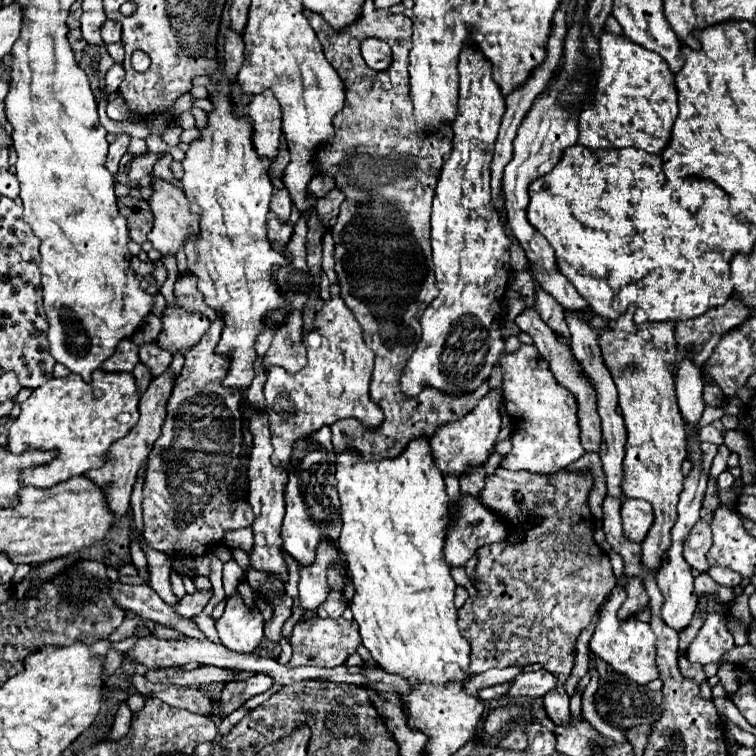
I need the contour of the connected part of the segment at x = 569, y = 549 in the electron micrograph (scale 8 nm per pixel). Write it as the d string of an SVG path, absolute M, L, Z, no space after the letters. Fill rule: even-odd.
M498 466L494 476L486 478L486 486L482 490L482 502L488 504L488 508L502 516L504 522L510 528L526 528L524 538L520 544L488 544L482 546L476 566L476 582L474 588L478 590L476 598L468 598L464 606L458 610L458 628L460 634L470 642L472 654L470 654L470 672L480 674L490 668L508 668L508 666L526 666L526 664L540 664L548 672L556 672L560 676L560 684L544 698L544 708L554 724L566 724L570 718L568 708L568 694L564 690L564 684L570 676L570 670L574 666L574 646L580 632L590 624L592 616L596 614L598 606L602 604L604 596L616 586L616 578L612 574L612 566L608 556L600 550L600 546L592 538L592 514L586 504L588 492L592 488L592 474L580 474L580 472L566 472L560 470L556 474L544 476L544 474L532 474L532 472L510 472ZM516 494L524 496L524 502L528 508L532 508L532 516L540 514L542 520L534 526L528 524L528 518L518 512L516 506ZM472 618L478 622L480 632L484 638L492 642L472 642Z

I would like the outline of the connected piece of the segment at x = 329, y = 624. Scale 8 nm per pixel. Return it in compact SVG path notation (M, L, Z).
M306 618L300 620L294 626L290 644L294 648L292 660L288 662L288 668L296 668L296 666L320 666L320 668L336 668L340 664L346 662L348 656L352 656L356 652L356 648L362 644L360 634L358 634L358 624L352 620L324 620L324 618Z

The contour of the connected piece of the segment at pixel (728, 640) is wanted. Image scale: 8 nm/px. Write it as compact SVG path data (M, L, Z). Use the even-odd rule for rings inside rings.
M714 612L712 616L706 618L698 636L688 646L686 658L692 664L696 664L696 662L710 664L710 662L718 662L722 658L722 654L730 648L734 648L734 638L728 632L728 628L724 628L724 620L720 620L720 616L716 616L716 612Z

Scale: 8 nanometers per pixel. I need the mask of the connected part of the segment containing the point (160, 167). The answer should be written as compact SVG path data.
M166 154L166 156L164 156L164 158L154 166L154 176L160 176L162 180L168 180L168 182L176 184L180 190L184 190L184 188L182 188L182 184L178 184L178 180L172 176L170 164L172 164L172 156L170 156L170 154Z

